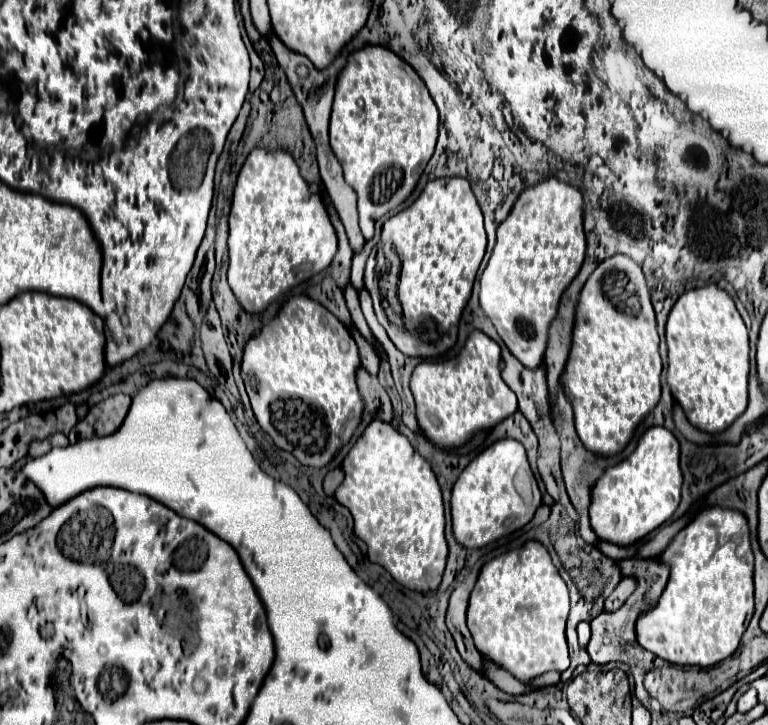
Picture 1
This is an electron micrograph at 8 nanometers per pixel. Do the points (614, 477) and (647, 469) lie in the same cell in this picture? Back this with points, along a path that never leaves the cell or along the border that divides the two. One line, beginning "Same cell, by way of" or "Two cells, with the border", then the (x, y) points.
Same cell, by way of (630, 474)

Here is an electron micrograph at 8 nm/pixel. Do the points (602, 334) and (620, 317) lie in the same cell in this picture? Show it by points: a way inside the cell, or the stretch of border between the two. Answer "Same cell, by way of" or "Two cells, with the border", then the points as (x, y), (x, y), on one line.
Same cell, by way of (608, 325)

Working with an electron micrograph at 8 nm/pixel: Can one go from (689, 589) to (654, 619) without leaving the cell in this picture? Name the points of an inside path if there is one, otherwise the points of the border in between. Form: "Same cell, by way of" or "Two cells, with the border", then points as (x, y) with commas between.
Same cell, by way of (670, 614)

